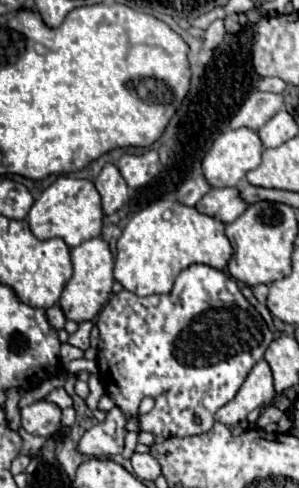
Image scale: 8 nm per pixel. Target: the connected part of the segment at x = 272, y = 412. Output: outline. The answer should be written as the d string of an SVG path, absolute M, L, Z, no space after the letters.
M270 406L270 408L266 408L264 414L258 418L258 426L262 428L262 426L266 426L266 424L270 424L270 422L278 422L280 418L282 418L282 410L278 410L276 406Z

